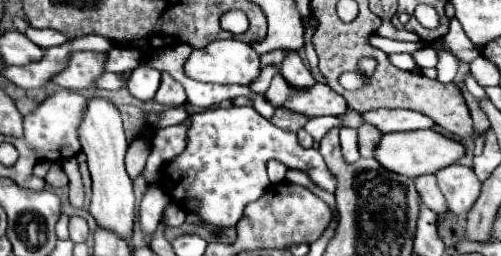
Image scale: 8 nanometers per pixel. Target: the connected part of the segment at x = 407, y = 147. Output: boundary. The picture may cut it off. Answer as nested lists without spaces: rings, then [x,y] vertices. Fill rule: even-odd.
[[[405,131],[405,133],[387,133],[381,137],[379,145],[375,147],[375,159],[393,173],[405,175],[415,179],[417,175],[425,175],[425,173],[435,173],[441,167],[447,167],[451,163],[457,163],[459,157],[463,157],[465,149],[461,143],[451,141],[443,135],[439,135],[437,131]]]

